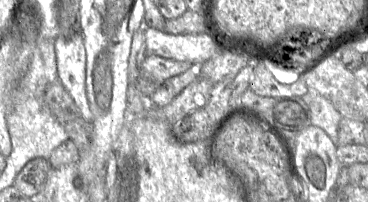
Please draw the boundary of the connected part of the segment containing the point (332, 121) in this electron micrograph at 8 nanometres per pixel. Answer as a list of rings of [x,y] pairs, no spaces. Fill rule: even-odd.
[[[308,89],[302,98],[310,110],[311,125],[324,130],[337,146],[338,128],[342,120],[341,114],[329,99],[319,94],[315,89]]]

